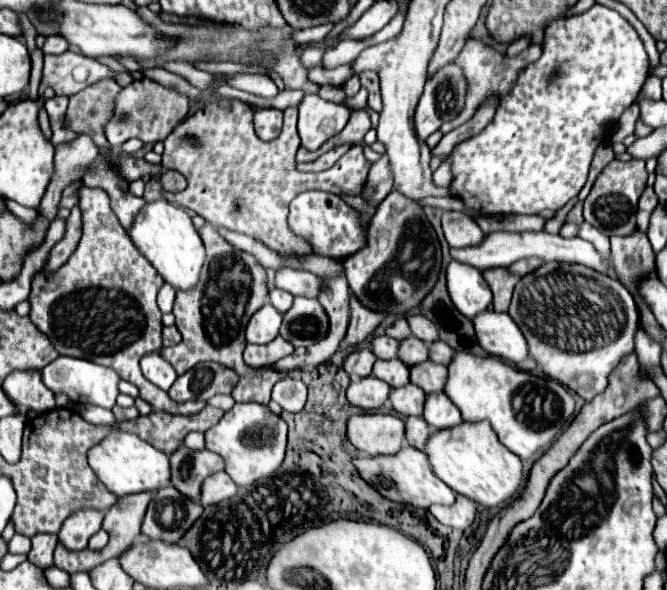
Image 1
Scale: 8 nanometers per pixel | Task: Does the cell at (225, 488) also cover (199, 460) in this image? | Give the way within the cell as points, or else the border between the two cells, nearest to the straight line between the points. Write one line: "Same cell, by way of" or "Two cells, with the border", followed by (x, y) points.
Two cells, with the border (199, 502), (201, 485), (203, 484), (203, 481), (207, 477), (213, 475), (213, 473), (224, 471)

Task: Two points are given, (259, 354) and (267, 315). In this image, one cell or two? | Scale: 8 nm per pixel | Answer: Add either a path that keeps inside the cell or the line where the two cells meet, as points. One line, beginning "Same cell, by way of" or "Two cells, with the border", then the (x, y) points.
Two cells, with the border (246, 344), (266, 345), (267, 343), (270, 343), (271, 341), (273, 341), (273, 339), (276, 339), (279, 336)

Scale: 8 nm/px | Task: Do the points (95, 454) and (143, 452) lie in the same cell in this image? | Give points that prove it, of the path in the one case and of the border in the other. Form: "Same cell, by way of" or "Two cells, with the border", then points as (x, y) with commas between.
Same cell, by way of (115, 461)

